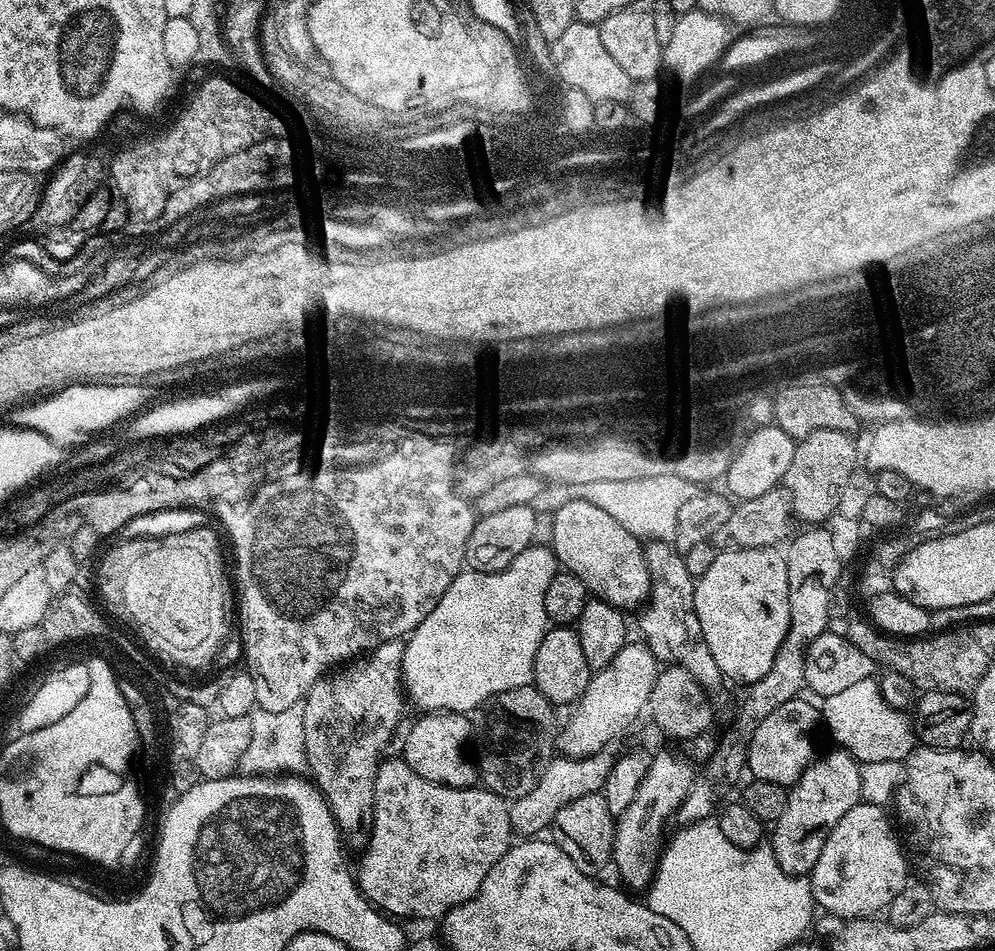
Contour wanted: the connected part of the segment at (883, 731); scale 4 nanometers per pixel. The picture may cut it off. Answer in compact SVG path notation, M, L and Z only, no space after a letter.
M862 679L854 682L839 694L823 699L820 714L833 736L845 751L851 752L857 761L865 762L902 762L916 746L913 723L901 709L890 707L874 679Z

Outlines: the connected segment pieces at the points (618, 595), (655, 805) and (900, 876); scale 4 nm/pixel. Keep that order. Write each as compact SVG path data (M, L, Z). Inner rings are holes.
M565 499L565 504L556 512L552 520L552 541L550 547L556 553L557 561L567 571L575 574L588 587L595 599L604 600L610 606L621 610L639 609L649 599L653 577L648 569L648 559L637 537L619 525L606 511L584 500Z
M660 752L652 756L650 770L646 778L642 778L642 786L638 786L634 802L630 802L630 806L619 813L616 820L616 841L612 847L612 859L614 868L620 871L620 876L624 879L625 889L644 890L651 885L662 856L664 827L667 826L668 820L670 824L676 809L682 806L686 794L692 789L693 779L691 766L686 761L679 760L674 753Z
M855 804L842 814L842 822L838 822L826 838L826 846L822 846L822 854L818 854L810 883L813 901L819 907L821 904L830 915L844 916L845 921L871 917L879 908L880 911L887 909L894 894L909 883L905 849L898 839L897 829L896 832L892 829L893 821L890 816L888 821L884 812L885 809L878 805Z

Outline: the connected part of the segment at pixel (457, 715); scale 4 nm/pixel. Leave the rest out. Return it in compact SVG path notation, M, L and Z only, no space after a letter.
M429 712L421 717L421 720L413 722L412 729L409 730L408 737L404 740L402 759L410 766L410 770L414 770L414 774L442 786L473 787L478 780L478 768L470 755L470 741L473 739L471 719L462 712Z

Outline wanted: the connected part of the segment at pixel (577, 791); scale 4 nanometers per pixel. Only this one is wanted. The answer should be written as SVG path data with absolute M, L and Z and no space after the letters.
M603 750L586 757L557 755L546 766L546 770L538 778L534 790L530 794L522 794L522 798L508 804L510 826L513 833L520 838L536 838L547 833L552 827L554 818L562 806L570 806L570 802L578 798L586 798L586 794L604 791L606 778L610 778L610 770L614 759L611 751Z

